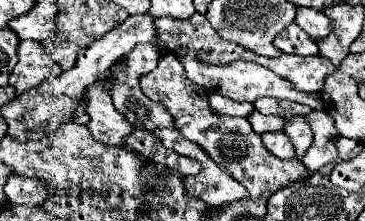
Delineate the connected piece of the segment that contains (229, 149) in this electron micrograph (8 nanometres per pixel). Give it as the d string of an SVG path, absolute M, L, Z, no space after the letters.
M173 53L161 55L157 69L141 77L141 89L151 101L161 103L173 115L175 129L185 139L197 143L221 169L235 177L249 191L251 199L269 197L273 191L291 185L299 177L307 177L303 163L297 159L277 159L267 153L261 137L251 129L247 119L215 115L207 105L207 91L185 77L185 69Z

